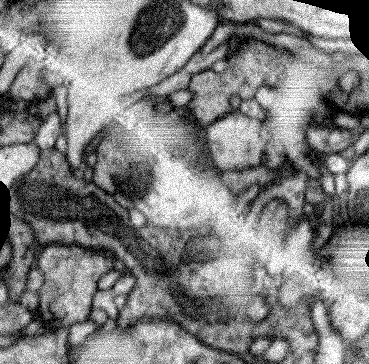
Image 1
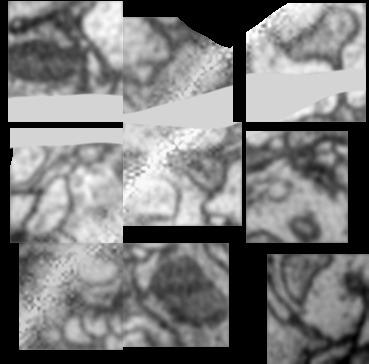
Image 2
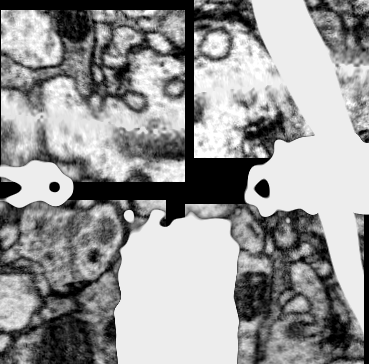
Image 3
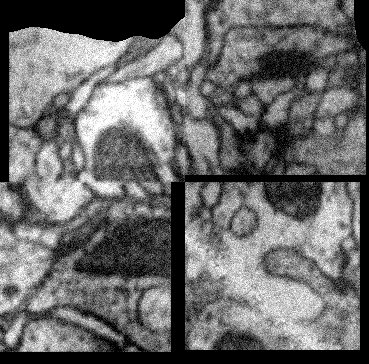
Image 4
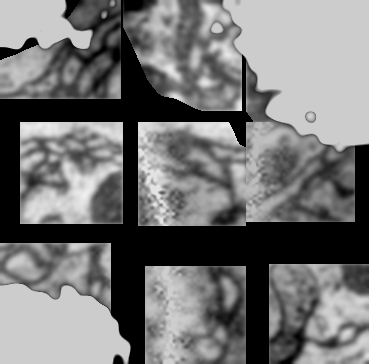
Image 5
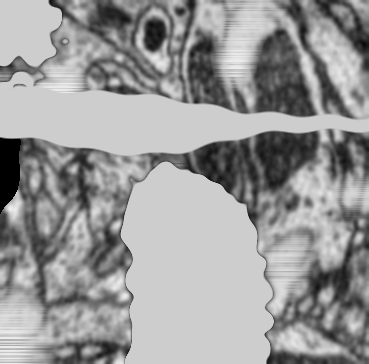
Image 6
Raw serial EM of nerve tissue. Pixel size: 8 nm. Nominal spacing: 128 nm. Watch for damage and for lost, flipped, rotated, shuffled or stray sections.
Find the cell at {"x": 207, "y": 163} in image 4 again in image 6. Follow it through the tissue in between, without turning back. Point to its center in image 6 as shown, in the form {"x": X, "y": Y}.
{"x": 211, "y": 98}

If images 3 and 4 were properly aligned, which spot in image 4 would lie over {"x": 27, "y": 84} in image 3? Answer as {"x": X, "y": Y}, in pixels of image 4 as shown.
{"x": 74, "y": 83}

